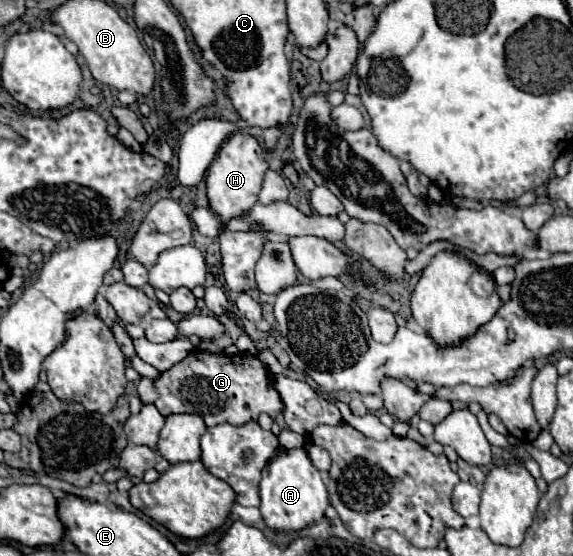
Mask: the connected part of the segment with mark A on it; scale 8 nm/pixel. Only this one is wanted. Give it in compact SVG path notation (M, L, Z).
M303 446L281 452L269 460L261 476L261 514L267 526L275 530L301 530L311 522L323 518L329 504L327 488L321 480L321 472L313 466Z

